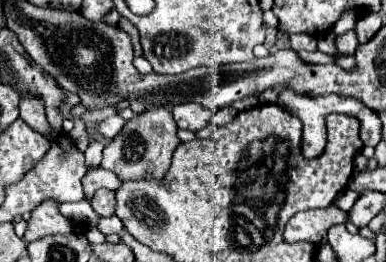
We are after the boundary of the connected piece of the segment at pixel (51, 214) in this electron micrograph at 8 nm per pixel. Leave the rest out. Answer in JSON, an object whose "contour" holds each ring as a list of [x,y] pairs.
{"contour":[[[45,201],[33,210],[33,215],[28,221],[27,230],[23,236],[26,242],[33,242],[45,235],[61,235],[61,233],[73,233],[77,227],[73,221],[63,217],[57,211],[57,203]]]}

